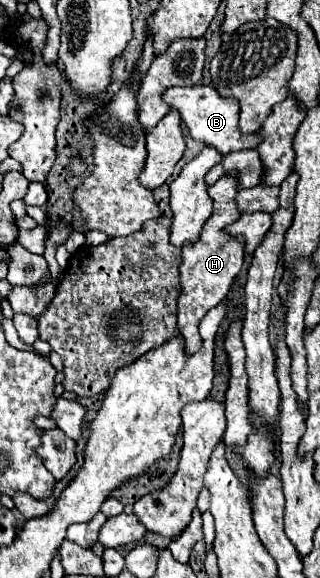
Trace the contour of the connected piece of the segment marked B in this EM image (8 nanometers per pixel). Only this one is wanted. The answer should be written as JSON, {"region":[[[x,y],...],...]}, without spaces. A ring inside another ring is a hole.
{"region":[[[193,85],[193,87],[171,87],[163,93],[163,101],[179,111],[183,123],[187,125],[193,139],[203,141],[205,145],[215,147],[221,155],[231,151],[253,149],[259,143],[259,133],[241,133],[239,131],[239,101],[225,99],[217,95],[211,85]]]}

